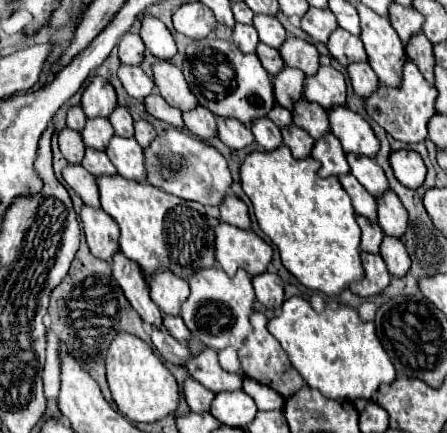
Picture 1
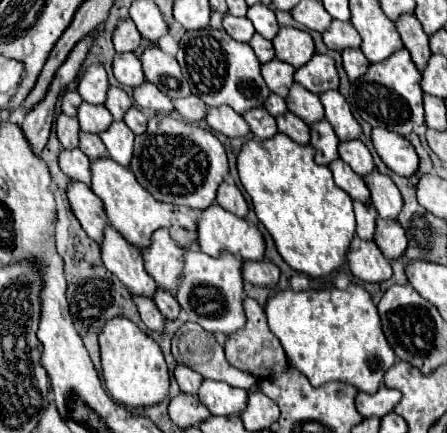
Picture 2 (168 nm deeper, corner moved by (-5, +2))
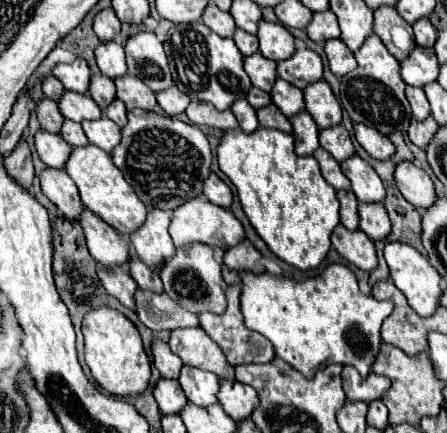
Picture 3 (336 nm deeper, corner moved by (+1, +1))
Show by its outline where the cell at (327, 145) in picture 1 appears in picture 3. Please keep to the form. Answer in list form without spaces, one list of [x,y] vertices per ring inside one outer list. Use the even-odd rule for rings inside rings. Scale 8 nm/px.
[[[301,111],[299,117],[291,117],[295,149],[297,155],[313,155],[319,149],[319,127],[307,111]]]

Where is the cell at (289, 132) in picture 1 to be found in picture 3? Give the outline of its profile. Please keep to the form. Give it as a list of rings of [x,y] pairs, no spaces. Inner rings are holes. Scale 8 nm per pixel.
[[[273,103],[267,105],[265,109],[259,109],[257,117],[259,117],[261,127],[271,127],[271,129],[279,129],[283,133],[293,133],[293,127],[291,127],[289,119]]]

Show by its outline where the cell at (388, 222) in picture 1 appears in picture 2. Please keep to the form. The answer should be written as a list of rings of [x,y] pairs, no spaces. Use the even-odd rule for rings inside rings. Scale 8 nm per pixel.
[[[377,170],[371,172],[371,176],[363,176],[363,180],[371,192],[371,204],[375,206],[377,214],[381,218],[397,218],[403,208],[403,200],[393,180]]]

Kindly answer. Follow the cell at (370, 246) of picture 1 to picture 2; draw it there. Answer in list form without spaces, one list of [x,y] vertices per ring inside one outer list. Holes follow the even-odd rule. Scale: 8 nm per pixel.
[[[353,202],[355,208],[355,218],[357,218],[357,236],[363,240],[373,240],[373,232],[375,232],[375,218],[377,212],[371,204],[363,204],[363,202]]]

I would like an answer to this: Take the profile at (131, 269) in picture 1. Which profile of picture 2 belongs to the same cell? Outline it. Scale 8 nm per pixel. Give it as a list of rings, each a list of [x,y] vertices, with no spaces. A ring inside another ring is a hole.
[[[105,226],[103,240],[101,240],[101,258],[109,272],[113,272],[131,294],[135,296],[147,296],[151,298],[157,290],[155,280],[147,274],[143,266],[141,250],[133,244],[127,244],[115,228]]]

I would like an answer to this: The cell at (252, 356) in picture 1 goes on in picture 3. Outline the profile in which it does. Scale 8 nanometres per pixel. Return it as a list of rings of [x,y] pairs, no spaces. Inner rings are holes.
[[[229,285],[225,289],[225,295],[227,295],[227,311],[223,315],[213,315],[213,313],[201,313],[199,315],[199,321],[201,321],[201,327],[205,329],[205,333],[223,349],[227,361],[237,367],[237,365],[247,365],[247,363],[267,363],[275,357],[273,353],[273,345],[269,339],[265,339],[261,333],[257,331],[251,331],[243,325],[243,315],[239,311],[239,297],[241,297],[241,287],[239,285]]]

